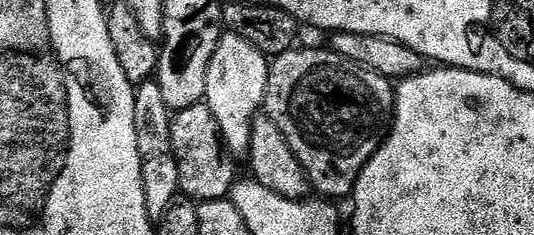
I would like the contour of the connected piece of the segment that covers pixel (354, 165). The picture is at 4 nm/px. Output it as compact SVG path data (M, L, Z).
M292 49L274 56L263 107L281 129L320 196L340 201L352 194L363 167L377 153L393 122L395 96L388 80L324 51Z

